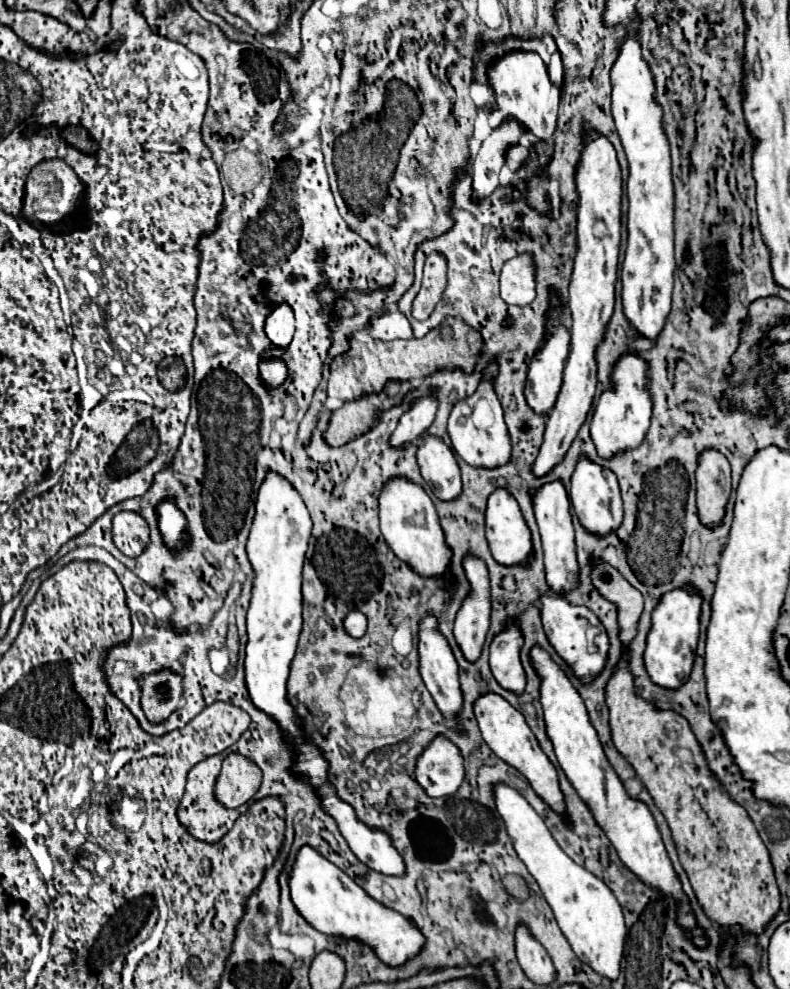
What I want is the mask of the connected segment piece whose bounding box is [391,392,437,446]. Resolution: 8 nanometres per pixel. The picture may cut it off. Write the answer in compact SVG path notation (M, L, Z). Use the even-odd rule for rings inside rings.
M431 392L429 396L417 398L409 410L401 416L395 436L391 436L393 446L401 446L405 442L417 442L419 436L431 426L437 412L437 398Z

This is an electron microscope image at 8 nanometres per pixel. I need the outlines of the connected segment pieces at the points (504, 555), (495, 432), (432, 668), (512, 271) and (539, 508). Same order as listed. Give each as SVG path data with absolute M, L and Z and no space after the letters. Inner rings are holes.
M505 488L493 490L493 494L487 500L485 534L487 534L491 554L501 566L527 566L531 562L531 554L533 554L531 532L527 528L527 522L525 522L521 510L519 510L517 500Z
M491 398L489 402L491 410L493 410L493 424L485 430L477 428L471 420L471 406L467 404L467 400L461 400L453 406L451 416L449 416L449 424L447 424L447 432L451 436L451 446L453 450L471 466L485 466L485 468L497 468L503 466L505 462L509 462L511 456L511 442L509 442L509 434L507 434L507 426L503 422L503 410L497 398Z
M427 614L419 622L419 672L421 678L431 692L433 700L437 702L439 710L445 718L455 718L455 714L461 710L461 688L457 680L457 660L453 658L453 650L447 642L447 638L437 630L437 616Z
M529 254L517 256L503 266L501 298L515 306L527 306L535 298L535 268Z
M553 480L539 486L531 494L531 500L533 500L533 510L535 510L537 526L541 532L541 540L543 540L547 582L557 594L561 594L577 586L577 574L579 574L577 558L575 558L575 536L573 536L573 524L571 524L571 514L569 514L569 498L567 498L563 482Z

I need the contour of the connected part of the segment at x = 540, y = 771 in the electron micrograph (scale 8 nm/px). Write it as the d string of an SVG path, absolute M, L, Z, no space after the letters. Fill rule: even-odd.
M483 694L481 698L477 698L475 706L473 706L475 718L479 722L481 734L485 744L501 758L505 760L509 766L517 768L533 786L533 790L559 814L563 814L565 804L563 804L563 794L559 790L559 782L557 782L557 770L551 764L551 760L545 756L545 752L541 750L535 734L531 732L529 724L525 722L523 714L513 708L503 696L499 694Z

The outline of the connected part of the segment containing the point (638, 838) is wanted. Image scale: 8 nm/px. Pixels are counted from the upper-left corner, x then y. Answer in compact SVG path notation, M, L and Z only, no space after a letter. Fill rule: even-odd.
M533 646L529 650L529 658L533 662L533 670L539 676L539 694L541 694L539 702L541 702L543 718L545 718L545 732L555 748L559 766L567 774L567 778L573 784L573 788L577 790L577 794L591 808L595 820L605 830L607 838L615 846L623 864L631 872L635 872L645 884L665 892L673 900L677 900L679 902L679 914L677 914L679 924L691 932L695 946L705 946L707 944L705 934L701 928L695 926L695 916L689 908L687 896L683 894L681 882L679 882L679 878L671 866L671 860L665 852L657 824L655 824L649 808L643 802L627 796L621 780L617 778L615 770L611 768L611 764L607 762L607 758L603 754L597 732L593 730L593 724L589 722L589 714L587 714L585 704L583 704L581 696L577 694L575 686L571 684L567 674L559 668L559 664L553 662L551 656L541 646Z

